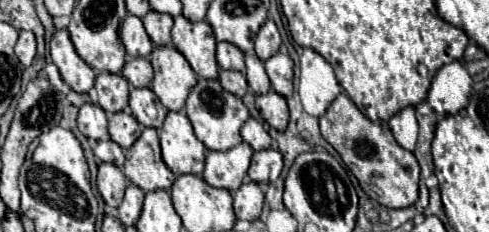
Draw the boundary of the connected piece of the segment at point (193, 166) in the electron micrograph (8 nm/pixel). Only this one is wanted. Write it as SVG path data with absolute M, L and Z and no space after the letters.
M169 111L159 129L165 165L175 173L201 175L205 167L205 145L195 137L189 117L181 111Z

